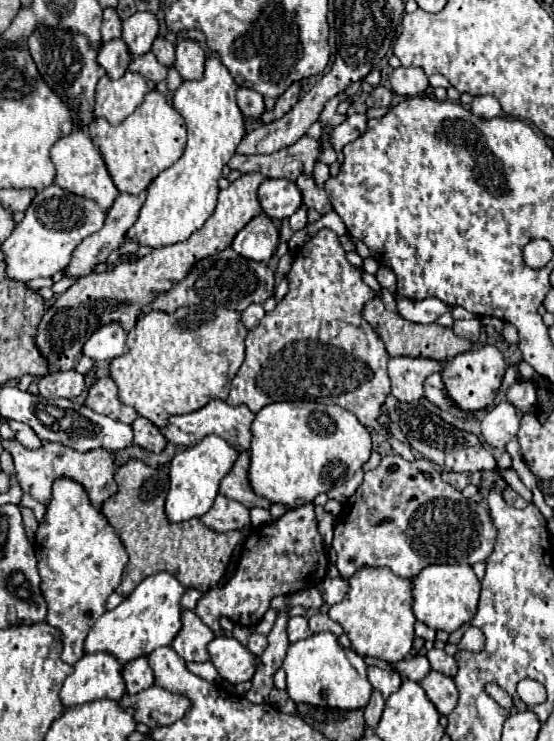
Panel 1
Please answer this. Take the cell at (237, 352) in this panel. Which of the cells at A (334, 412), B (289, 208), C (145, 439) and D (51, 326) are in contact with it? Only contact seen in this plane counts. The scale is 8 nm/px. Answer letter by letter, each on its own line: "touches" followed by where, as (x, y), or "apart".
A: apart
B: apart
C: touches (150, 421)
D: touches (135, 324)

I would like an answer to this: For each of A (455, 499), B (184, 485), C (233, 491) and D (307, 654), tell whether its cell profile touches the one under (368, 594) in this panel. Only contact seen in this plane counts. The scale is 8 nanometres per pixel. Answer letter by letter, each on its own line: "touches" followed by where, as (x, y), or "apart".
A: touches (382, 567)
B: apart
C: apart
D: touches (356, 653)

